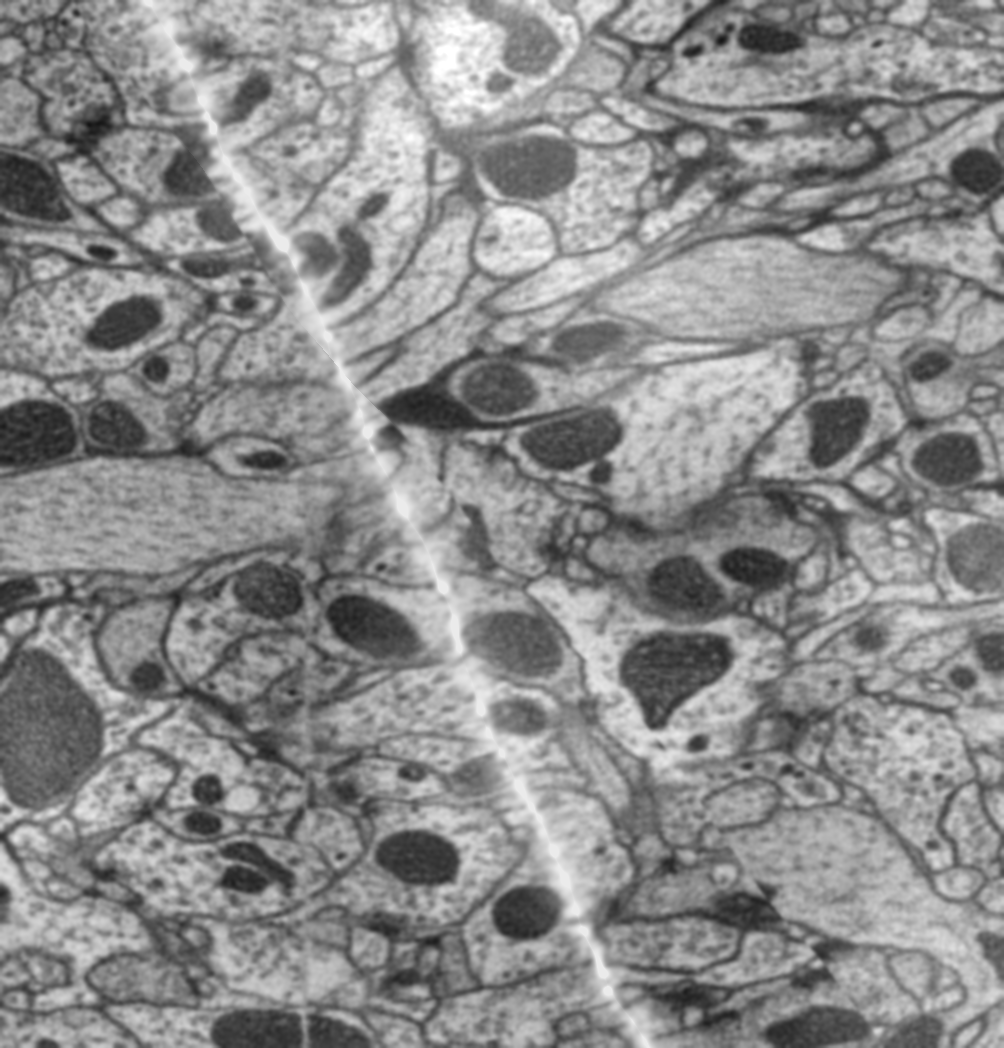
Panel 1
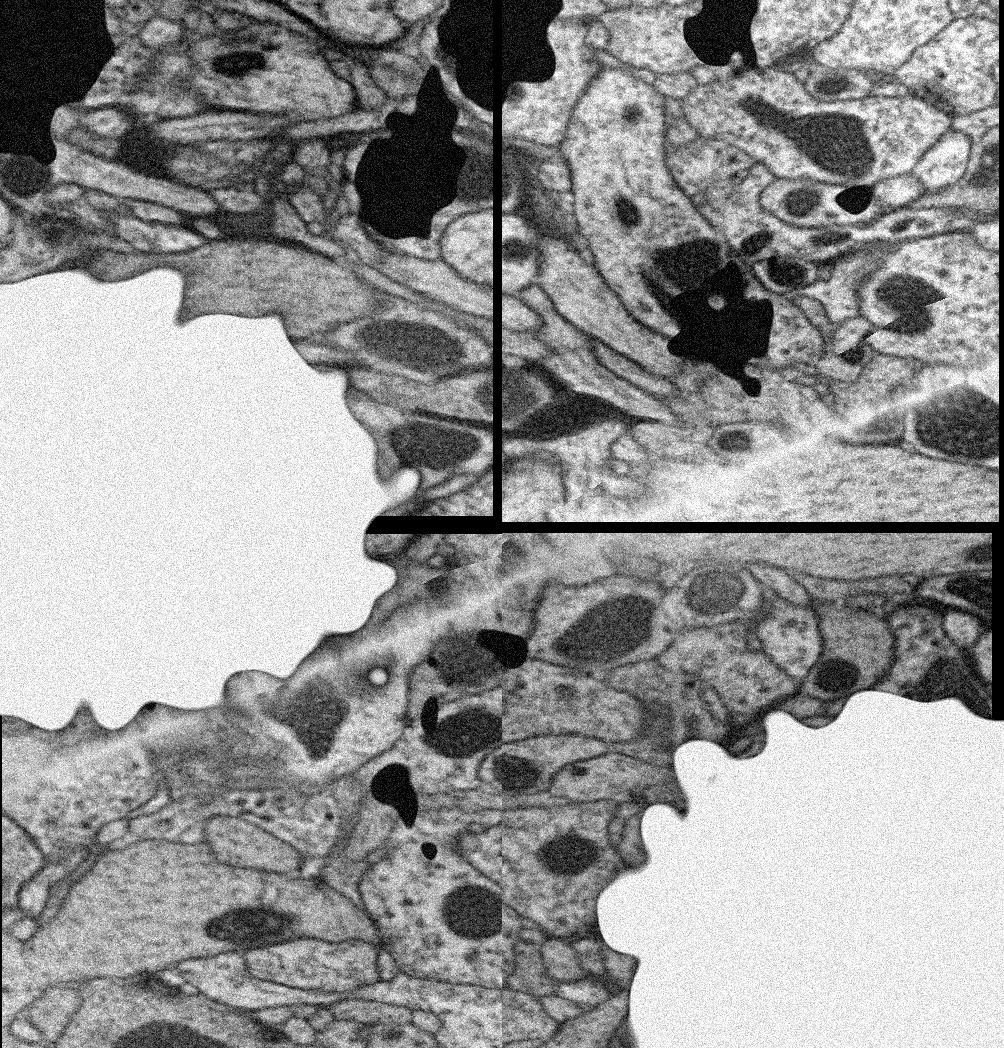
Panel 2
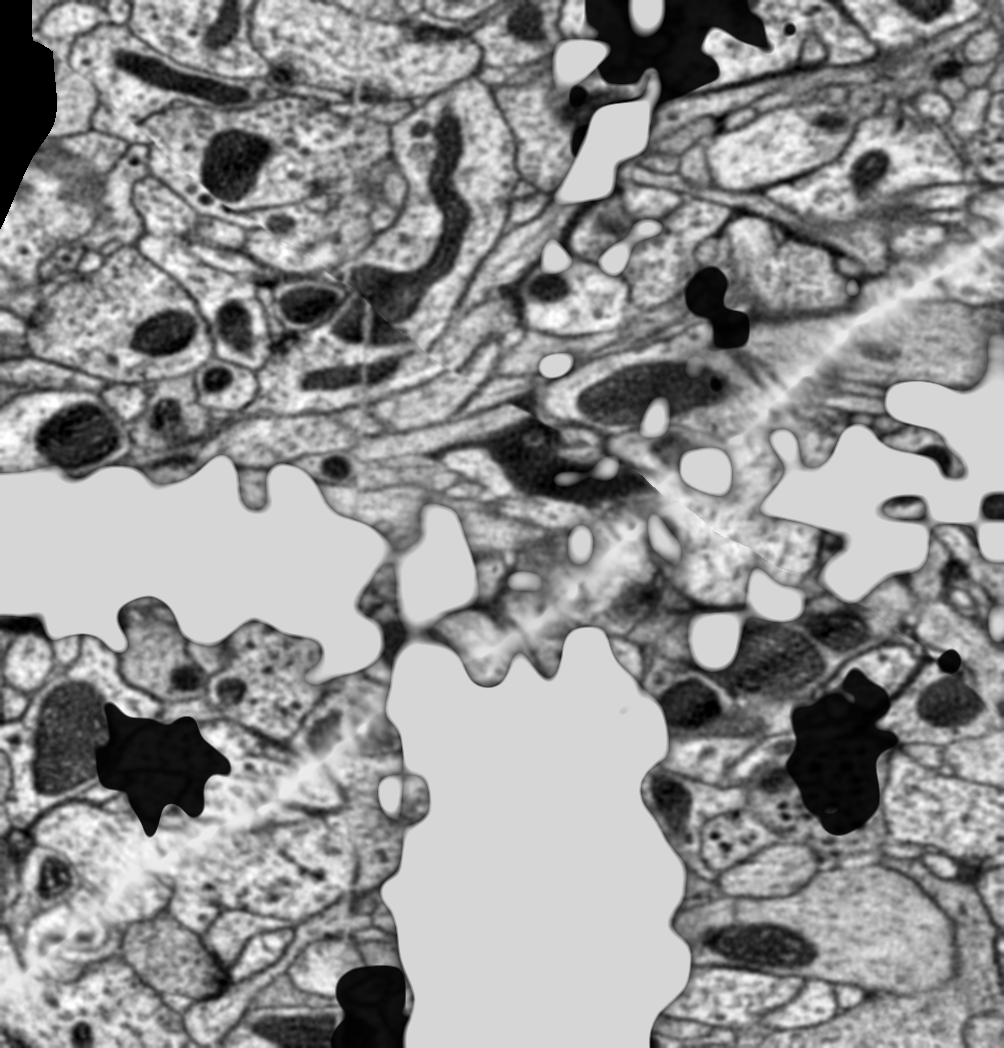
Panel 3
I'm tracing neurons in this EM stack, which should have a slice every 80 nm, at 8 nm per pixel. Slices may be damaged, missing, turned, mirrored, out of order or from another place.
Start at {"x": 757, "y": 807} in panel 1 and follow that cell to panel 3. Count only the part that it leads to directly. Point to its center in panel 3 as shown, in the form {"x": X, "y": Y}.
{"x": 771, "y": 873}

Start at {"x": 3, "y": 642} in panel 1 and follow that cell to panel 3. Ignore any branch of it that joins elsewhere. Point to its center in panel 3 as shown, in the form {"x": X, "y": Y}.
{"x": 29, "y": 660}

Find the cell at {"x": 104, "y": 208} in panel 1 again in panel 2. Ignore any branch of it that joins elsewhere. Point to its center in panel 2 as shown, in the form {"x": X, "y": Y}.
{"x": 895, "y": 194}

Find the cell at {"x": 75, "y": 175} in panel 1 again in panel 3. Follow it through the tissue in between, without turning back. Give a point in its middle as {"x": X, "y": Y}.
{"x": 236, "y": 321}

